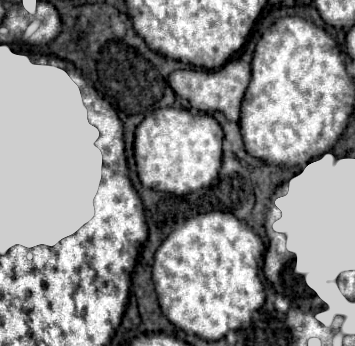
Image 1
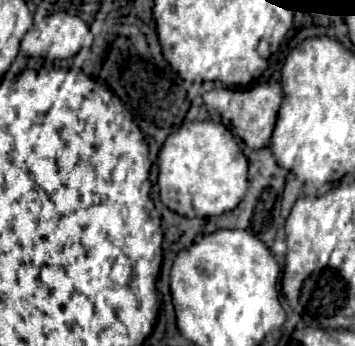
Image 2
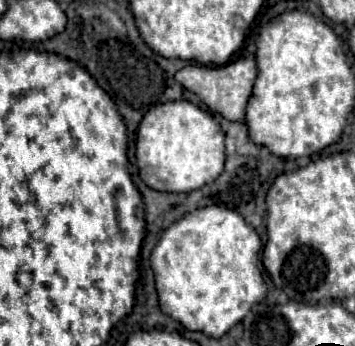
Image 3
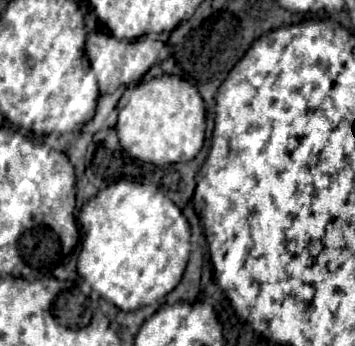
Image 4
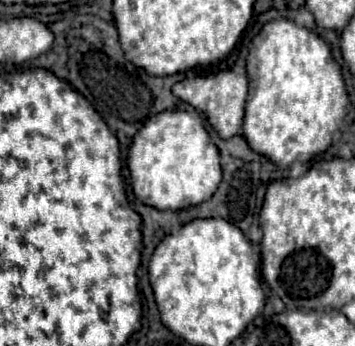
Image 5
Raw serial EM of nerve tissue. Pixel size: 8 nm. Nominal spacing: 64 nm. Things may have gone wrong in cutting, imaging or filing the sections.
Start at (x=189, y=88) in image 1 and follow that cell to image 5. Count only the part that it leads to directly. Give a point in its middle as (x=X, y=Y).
(x=222, y=95)

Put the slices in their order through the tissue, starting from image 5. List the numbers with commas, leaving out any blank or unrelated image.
5, 2, 3, 4, 1

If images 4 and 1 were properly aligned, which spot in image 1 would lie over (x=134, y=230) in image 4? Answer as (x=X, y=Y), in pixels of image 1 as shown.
(x=207, y=258)

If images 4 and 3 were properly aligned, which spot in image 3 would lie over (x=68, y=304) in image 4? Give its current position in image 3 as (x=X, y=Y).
(x=274, y=332)

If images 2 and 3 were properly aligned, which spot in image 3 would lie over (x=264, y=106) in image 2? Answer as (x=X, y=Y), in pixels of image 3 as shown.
(x=241, y=80)

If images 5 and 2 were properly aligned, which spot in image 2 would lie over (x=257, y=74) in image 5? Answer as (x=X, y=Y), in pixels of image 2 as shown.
(x=293, y=86)

